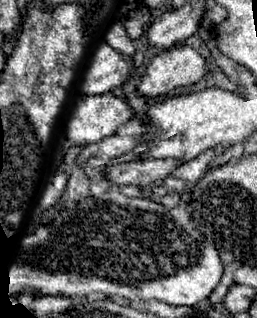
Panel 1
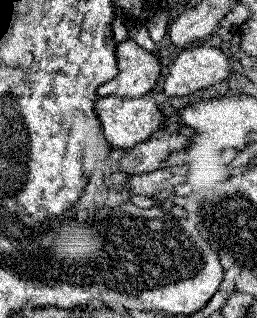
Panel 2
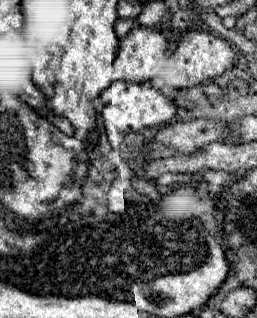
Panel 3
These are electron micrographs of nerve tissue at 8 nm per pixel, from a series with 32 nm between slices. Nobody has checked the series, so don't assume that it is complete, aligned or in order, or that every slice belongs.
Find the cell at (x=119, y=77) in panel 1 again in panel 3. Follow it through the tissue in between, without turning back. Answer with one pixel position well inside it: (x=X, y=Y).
(x=141, y=55)

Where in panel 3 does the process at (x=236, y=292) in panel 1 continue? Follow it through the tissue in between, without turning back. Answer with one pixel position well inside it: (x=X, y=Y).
(x=237, y=305)

